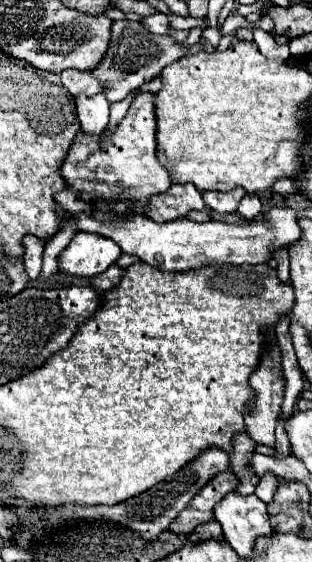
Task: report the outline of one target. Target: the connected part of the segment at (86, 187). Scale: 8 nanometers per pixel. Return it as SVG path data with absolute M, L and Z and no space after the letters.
M142 92L134 98L126 118L110 138L78 134L62 164L62 176L74 190L90 192L94 198L140 200L162 194L172 186L172 178L160 164L156 152L156 94Z

